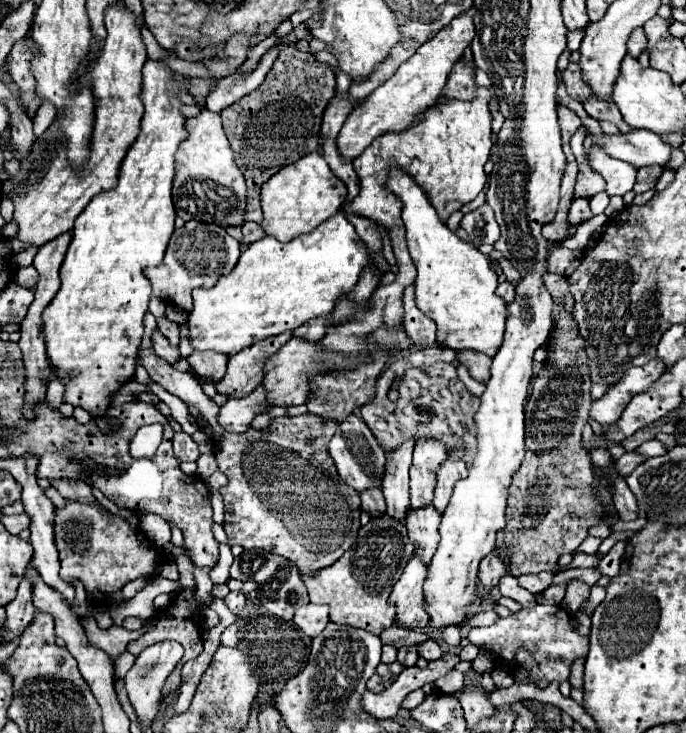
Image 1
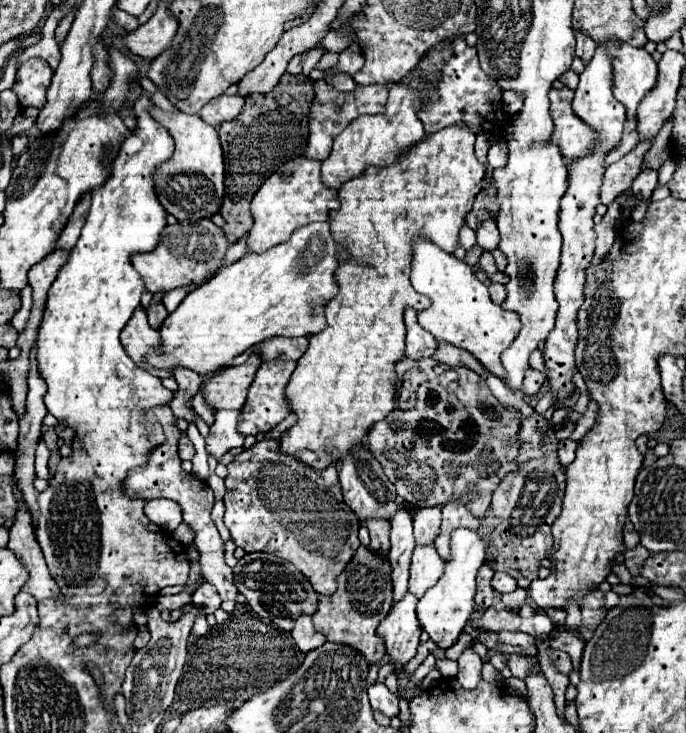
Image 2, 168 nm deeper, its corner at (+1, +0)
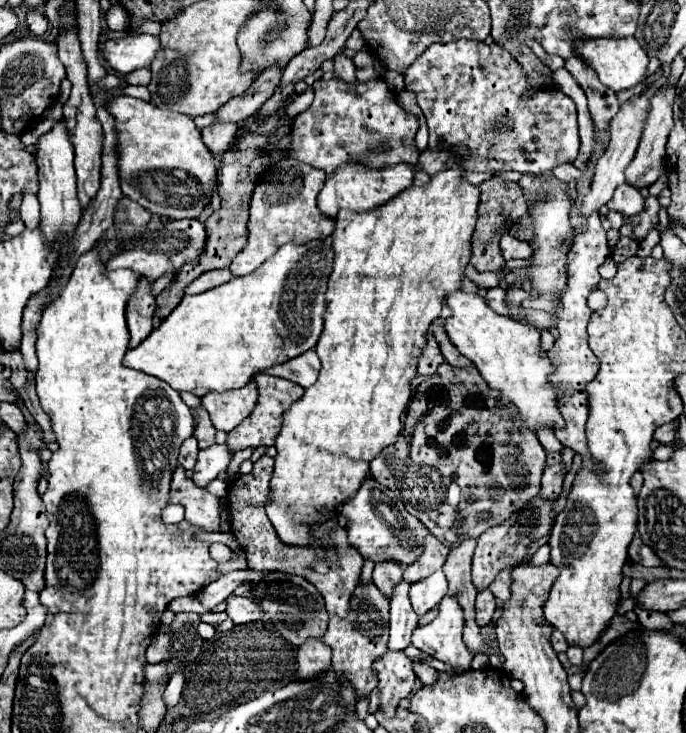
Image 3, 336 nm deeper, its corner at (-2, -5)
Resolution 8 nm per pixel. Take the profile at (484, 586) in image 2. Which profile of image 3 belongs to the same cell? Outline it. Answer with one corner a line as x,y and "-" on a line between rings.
490,589
478,591
478,597
476,597
476,623
480,627
484,627
484,625
488,625
492,621
494,609
496,609
496,599
490,593

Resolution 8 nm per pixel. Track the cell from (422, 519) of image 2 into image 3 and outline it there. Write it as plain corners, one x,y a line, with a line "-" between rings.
428,533
424,537
424,545
420,551
422,553
416,557
416,561
404,569
404,579
408,583
424,579
428,573
434,573
436,569
440,569
444,565
444,559
450,549
446,545
442,545
442,541
438,537
432,537
432,533

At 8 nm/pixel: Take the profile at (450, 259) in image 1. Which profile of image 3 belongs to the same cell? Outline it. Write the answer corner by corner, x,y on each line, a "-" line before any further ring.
462,289
458,291
452,291
446,295
446,305
452,309
452,317
444,319
444,329
450,337
450,341
456,345
456,349
468,357
476,369
480,371
480,375
486,379
486,383
492,387
492,389
498,389
502,393
502,401
506,403
514,403
518,409
520,409
520,421
524,423
524,427
536,431
540,425
548,425
548,427
554,427
554,425
564,425
558,409
556,409
556,393
552,389
552,385
548,383
548,375
552,373
552,365
546,357
544,351
540,351
540,331
534,329
534,327
528,327
528,325
522,325
518,321
512,321
504,315
498,315
494,313
484,297
480,297
478,293
464,293

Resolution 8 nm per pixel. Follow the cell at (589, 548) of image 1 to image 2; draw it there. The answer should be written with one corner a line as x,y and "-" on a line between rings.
571,602
565,609
567,613
565,625
570,629
576,629
581,625
582,615
579,606

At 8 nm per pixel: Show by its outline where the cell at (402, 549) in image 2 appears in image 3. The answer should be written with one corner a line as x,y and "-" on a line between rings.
400,581
390,597
390,649
406,649
410,635
418,627
418,615
410,605
408,581

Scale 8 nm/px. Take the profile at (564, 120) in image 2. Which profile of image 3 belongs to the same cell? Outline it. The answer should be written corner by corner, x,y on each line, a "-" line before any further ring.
452,41
430,45
404,73
406,89
416,93
416,101
428,121
430,141
428,149
420,155
420,169
434,175
444,169
450,147
454,143
464,143
468,147
468,157
464,157
464,169
468,171
518,171
518,173
548,173
556,165
574,161
580,149
576,105
558,87
544,87
530,99
524,99
528,81
524,69
496,43
486,45
480,41

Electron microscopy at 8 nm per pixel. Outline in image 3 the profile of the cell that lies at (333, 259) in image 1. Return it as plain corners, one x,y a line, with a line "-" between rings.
314,239
304,245
288,243
250,275
232,277
228,283
200,295
184,295
170,317
164,319
162,325
154,329
146,341
126,353
124,365
154,375
166,381
176,391
190,391
198,397
208,391
222,393
228,389
240,389
258,371
298,357
308,349
314,349
324,329
324,293
328,277
332,273
332,263
334,251
322,239

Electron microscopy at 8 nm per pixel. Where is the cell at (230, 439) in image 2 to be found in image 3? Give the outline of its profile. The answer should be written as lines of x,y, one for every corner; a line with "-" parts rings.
222,443
222,445
210,445
210,449
200,449
192,481
198,487
208,485
212,479
218,477
218,473
222,473
222,471
228,469
230,461
232,461
232,451
228,449
226,443

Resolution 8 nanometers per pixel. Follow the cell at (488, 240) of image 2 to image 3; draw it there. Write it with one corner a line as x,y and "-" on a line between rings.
510,233
502,235
500,251
502,251
504,259
528,259
532,255
532,247
526,241
520,241

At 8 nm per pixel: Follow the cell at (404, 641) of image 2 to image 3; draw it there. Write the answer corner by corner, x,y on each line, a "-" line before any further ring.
388,649
384,657
376,659
374,671
378,673
378,687
380,687
380,709
392,717
398,701
412,693
416,675
412,669
414,661
404,651

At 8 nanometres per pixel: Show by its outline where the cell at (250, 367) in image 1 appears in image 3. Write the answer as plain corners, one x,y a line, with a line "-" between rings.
248,381
244,389
228,393
206,393
202,397
202,407
210,413
212,425
228,433
252,413
256,397
258,397
258,385
256,381

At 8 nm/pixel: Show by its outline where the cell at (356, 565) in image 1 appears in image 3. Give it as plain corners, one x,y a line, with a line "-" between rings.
358,583
352,593
350,611
346,619
330,615
328,629
322,637
322,643
326,643
332,649
332,669
336,673
346,675
360,697
370,695
370,691
378,685
372,663
374,659
382,657
384,651
388,649
388,609
390,601
376,589
374,583
372,585

